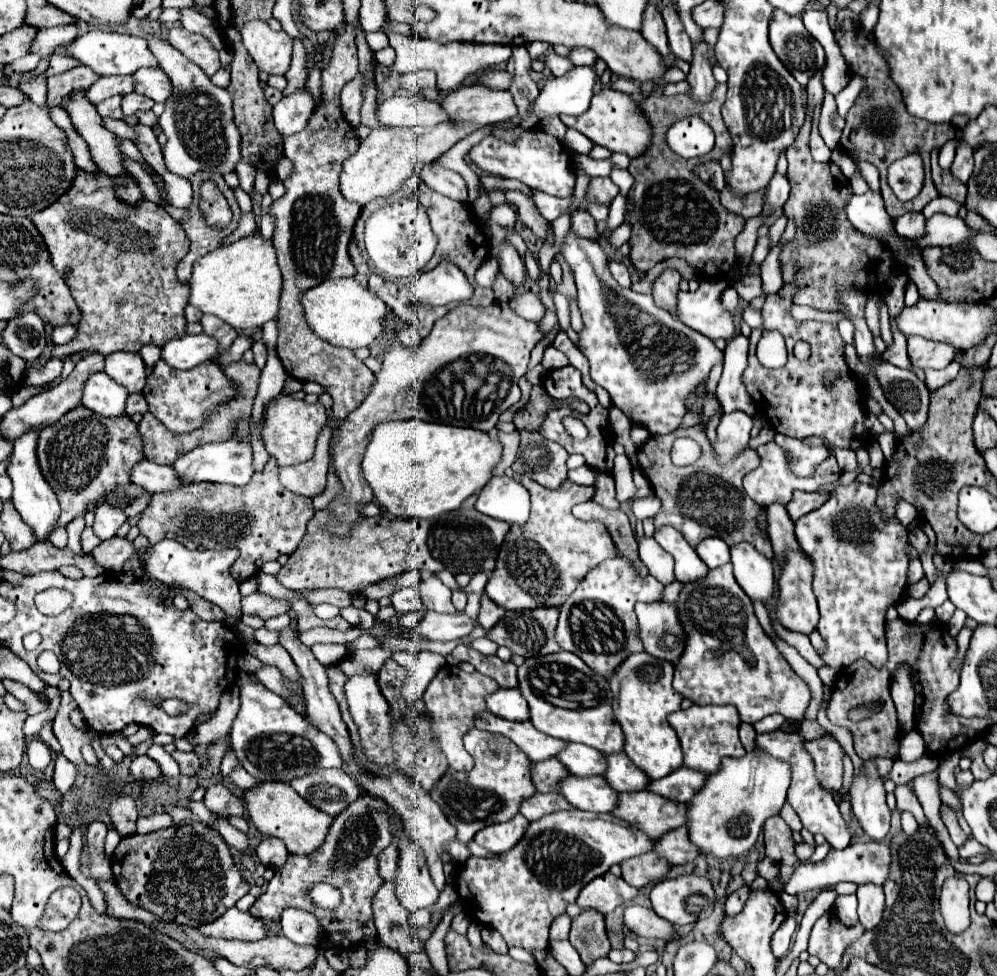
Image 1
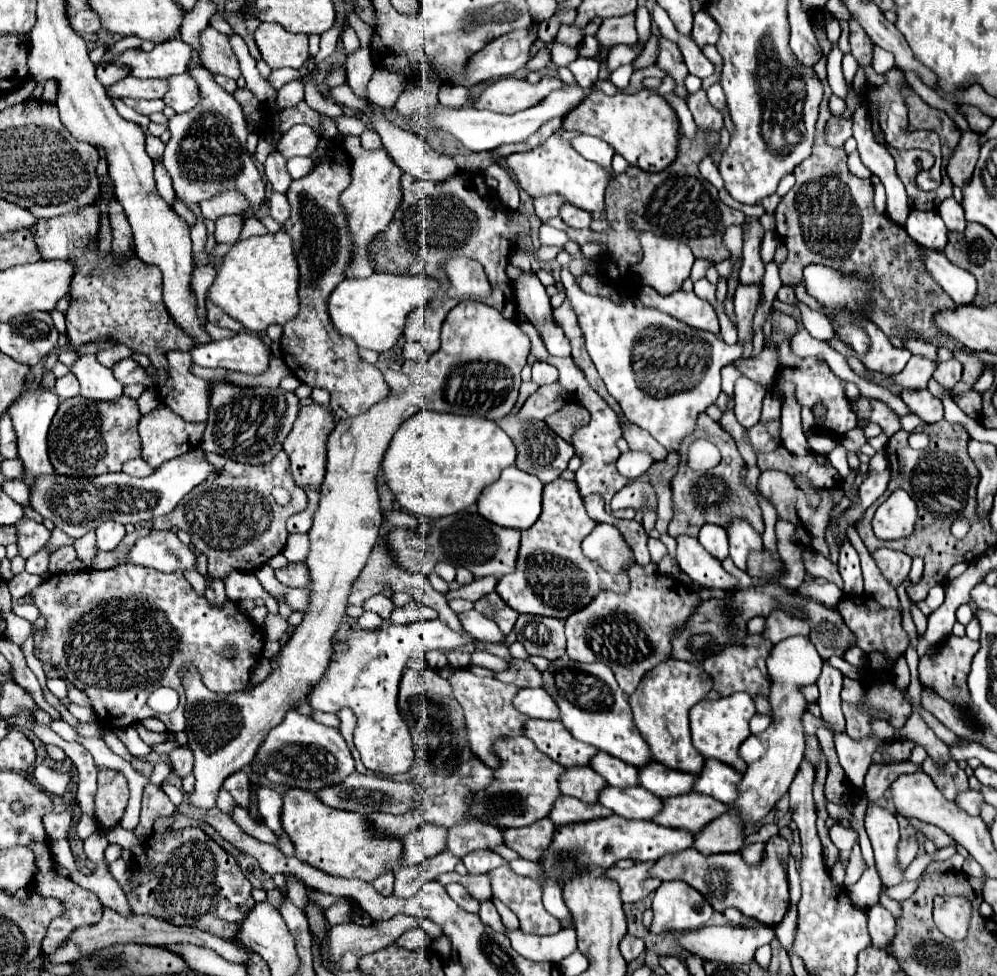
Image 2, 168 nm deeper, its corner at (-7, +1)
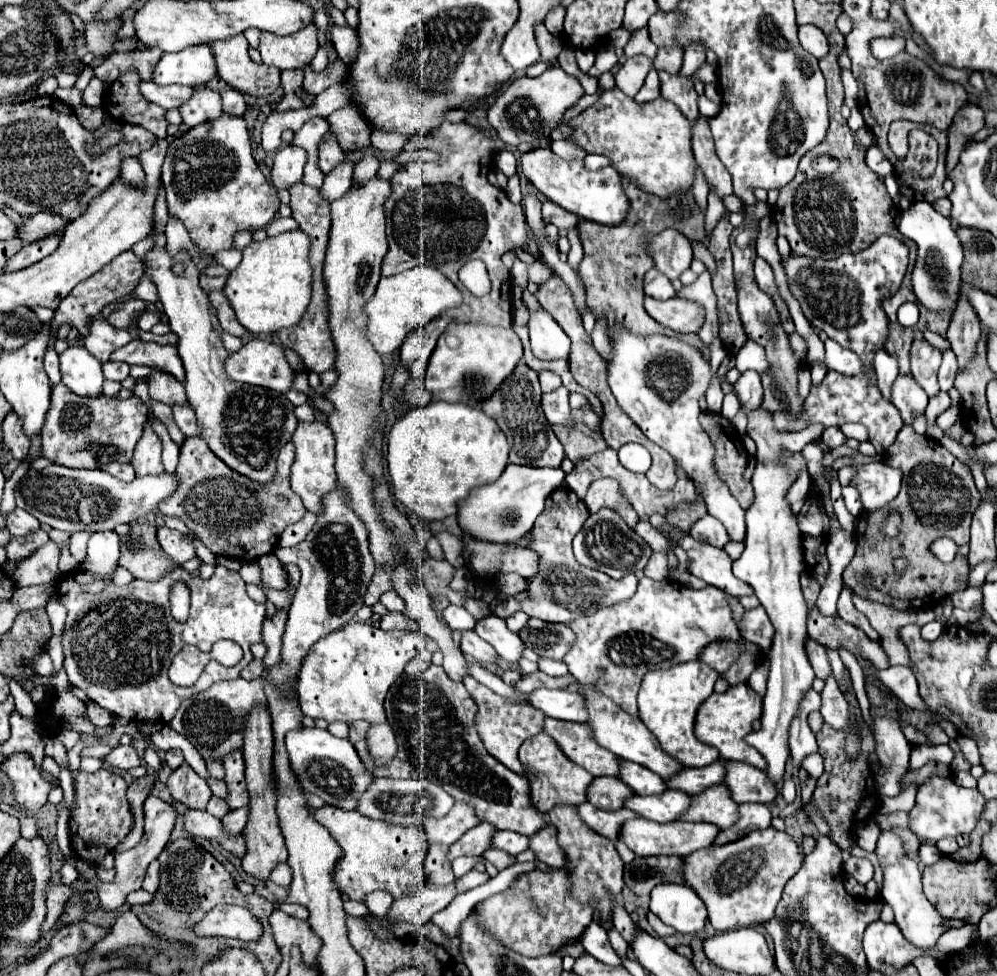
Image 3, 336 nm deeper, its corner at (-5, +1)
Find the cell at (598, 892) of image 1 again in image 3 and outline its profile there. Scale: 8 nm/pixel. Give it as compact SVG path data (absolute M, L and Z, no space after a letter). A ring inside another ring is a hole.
M635 857L625 865L625 885L635 895L649 895L659 883L683 883L679 857Z

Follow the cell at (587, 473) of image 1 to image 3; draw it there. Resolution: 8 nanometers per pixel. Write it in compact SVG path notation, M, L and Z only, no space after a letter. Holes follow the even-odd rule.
M507 465L503 475L489 485L481 485L471 489L469 497L461 501L457 517L459 525L465 533L485 541L497 543L513 543L523 537L535 523L535 519L543 513L543 503L557 487L565 481L563 469L537 469L523 465Z

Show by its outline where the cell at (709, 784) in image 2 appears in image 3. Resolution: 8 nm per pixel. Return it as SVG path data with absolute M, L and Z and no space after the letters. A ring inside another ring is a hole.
M723 761L725 779L723 785L731 791L731 799L737 803L771 803L777 795L777 787L765 781L765 773L739 761Z

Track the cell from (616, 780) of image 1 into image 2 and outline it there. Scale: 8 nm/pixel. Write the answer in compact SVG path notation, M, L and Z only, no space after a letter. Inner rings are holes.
M649 763L639 769L639 781L647 791L667 799L691 793L691 781L695 781L695 773L687 775L683 771L673 771L661 763Z

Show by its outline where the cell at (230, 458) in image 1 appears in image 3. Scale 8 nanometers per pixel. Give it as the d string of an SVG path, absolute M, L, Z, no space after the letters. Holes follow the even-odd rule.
M49 465L41 471L27 471L25 477L19 481L17 489L15 489L15 501L17 507L33 513L33 517L37 517L41 523L47 523L49 527L61 529L61 531L105 531L105 529L115 529L119 523L131 523L143 517L149 517L155 513L155 509L159 507L161 501L169 499L181 485L181 479L177 473L159 473L159 475L145 475L145 477L135 477L133 481L121 481L101 469L93 469L93 471L81 471L81 469L69 469L69 467L61 467L61 465Z

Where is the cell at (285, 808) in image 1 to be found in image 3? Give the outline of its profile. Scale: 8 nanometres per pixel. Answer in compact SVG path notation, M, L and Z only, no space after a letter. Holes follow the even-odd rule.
M323 805L319 809L309 807L309 811L343 849L343 855L333 869L333 881L341 895L361 901L371 891L387 891L397 899L403 895L409 883L425 879L423 861L427 855L427 841L419 825L375 821L361 817L357 811L345 811L333 805Z

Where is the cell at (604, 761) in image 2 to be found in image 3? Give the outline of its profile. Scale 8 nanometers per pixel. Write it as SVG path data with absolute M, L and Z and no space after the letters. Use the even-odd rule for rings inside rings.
M621 761L617 777L625 781L625 785L629 785L637 795L659 795L665 791L665 783L659 775L633 761Z

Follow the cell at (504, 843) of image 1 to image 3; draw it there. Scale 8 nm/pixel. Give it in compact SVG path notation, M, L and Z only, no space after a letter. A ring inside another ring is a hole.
M551 823L543 825L533 837L529 837L529 849L535 857L551 867L565 867L565 857L561 857L561 849L557 845L557 833Z

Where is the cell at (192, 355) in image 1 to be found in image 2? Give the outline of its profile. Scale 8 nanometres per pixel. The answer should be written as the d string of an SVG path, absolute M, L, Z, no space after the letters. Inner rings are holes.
M237 333L231 339L223 339L223 341L211 341L207 345L199 345L191 349L191 357L193 363L201 365L201 367L223 367L229 373L247 373L247 375L261 375L269 369L269 347L267 343L253 333Z

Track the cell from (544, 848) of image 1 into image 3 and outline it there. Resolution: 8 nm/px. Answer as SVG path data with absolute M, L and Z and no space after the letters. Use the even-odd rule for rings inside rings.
M637 817L637 819L629 819L623 823L623 827L619 829L619 841L625 843L639 857L649 857L649 855L687 857L689 853L697 849L709 847L717 833L719 829L709 823L683 823L683 821L655 823L655 821L645 821L643 817Z

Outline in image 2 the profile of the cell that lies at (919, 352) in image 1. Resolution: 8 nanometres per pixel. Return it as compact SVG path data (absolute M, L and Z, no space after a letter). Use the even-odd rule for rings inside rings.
M911 357L905 369L899 375L889 377L889 381L875 381L871 375L861 375L861 379L887 389L891 395L899 397L903 391L921 391L927 389L927 381L935 371L935 363L923 357Z

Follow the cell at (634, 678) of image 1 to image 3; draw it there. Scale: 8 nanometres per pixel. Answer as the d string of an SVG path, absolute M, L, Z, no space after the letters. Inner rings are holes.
M687 661L673 665L671 669L661 669L647 673L643 677L637 696L639 719L657 737L661 749L679 761L683 767L705 767L719 759L717 749L701 743L693 735L693 723L697 707L713 693L713 685L719 673L701 661Z

